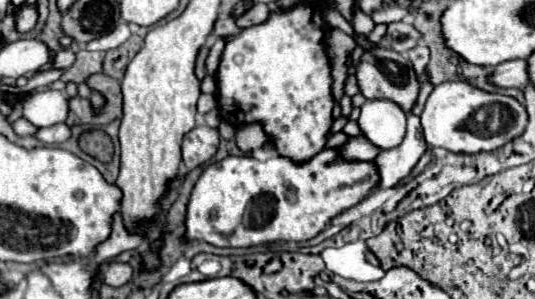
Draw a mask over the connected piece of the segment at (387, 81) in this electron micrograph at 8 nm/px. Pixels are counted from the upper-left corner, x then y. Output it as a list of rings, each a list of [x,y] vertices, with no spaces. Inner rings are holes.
[[[377,46],[369,52],[363,54],[359,66],[357,66],[357,80],[359,80],[359,88],[361,88],[361,94],[367,98],[367,100],[391,100],[395,102],[405,114],[411,112],[411,108],[415,106],[417,102],[417,96],[419,96],[419,78],[413,70],[413,66],[409,66],[409,60],[401,54],[397,54],[395,50],[391,48],[385,48],[385,46]]]

